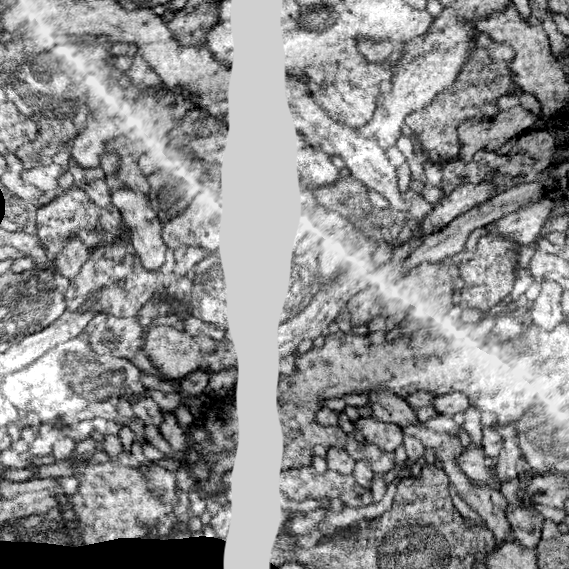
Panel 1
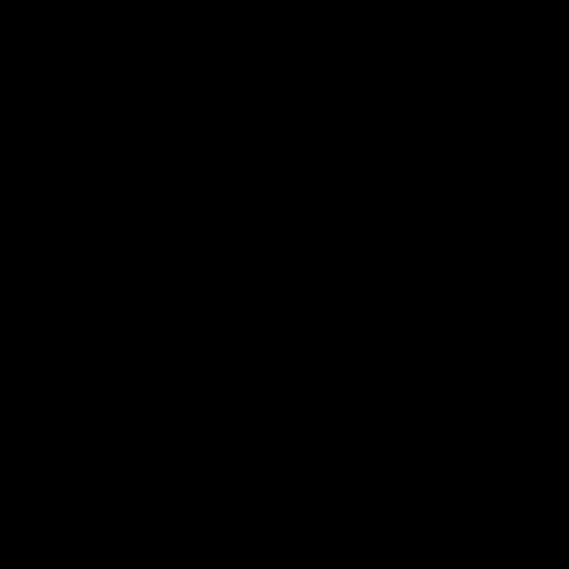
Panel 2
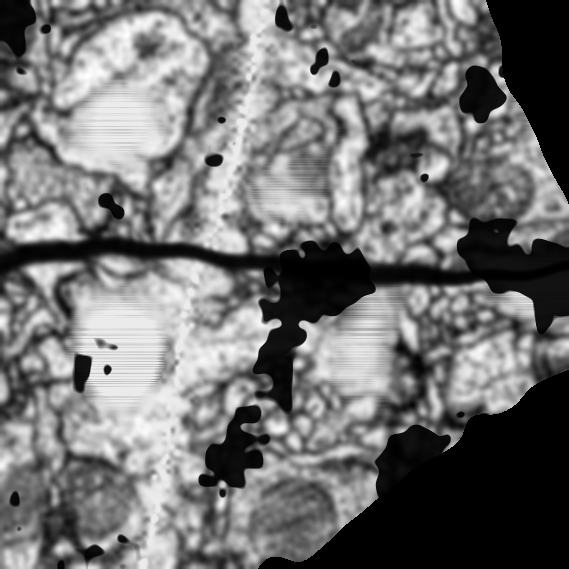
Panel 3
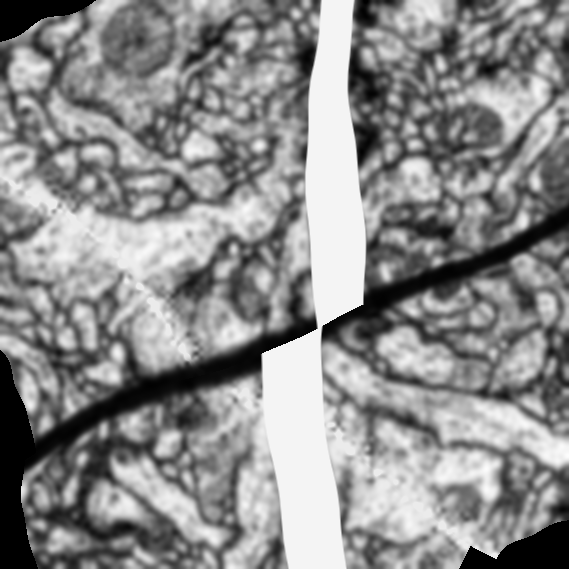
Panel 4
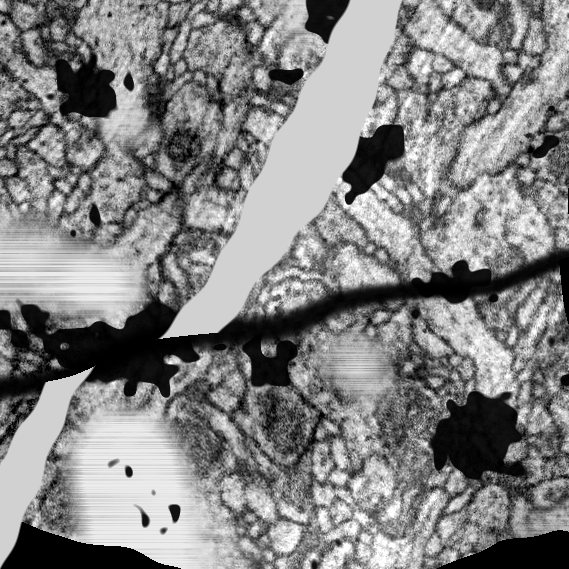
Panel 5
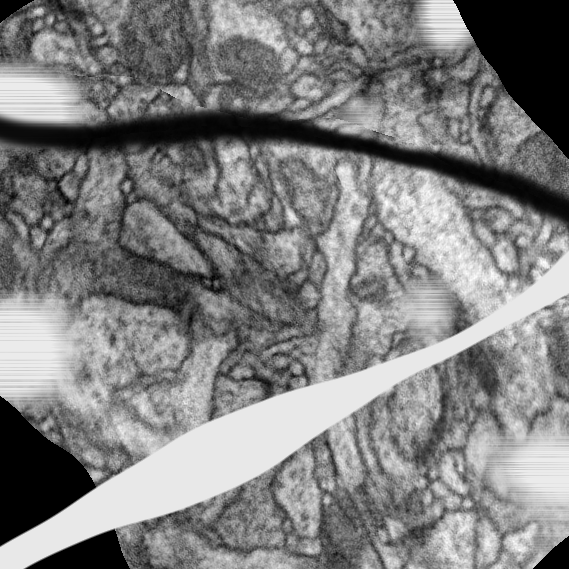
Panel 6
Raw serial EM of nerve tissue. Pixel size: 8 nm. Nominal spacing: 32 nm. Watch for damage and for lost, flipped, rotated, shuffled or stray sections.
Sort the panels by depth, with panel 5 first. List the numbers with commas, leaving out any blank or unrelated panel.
5, 4, 1, 3, 6

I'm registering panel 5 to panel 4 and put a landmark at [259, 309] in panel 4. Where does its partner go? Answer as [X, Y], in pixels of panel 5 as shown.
[194, 153]

